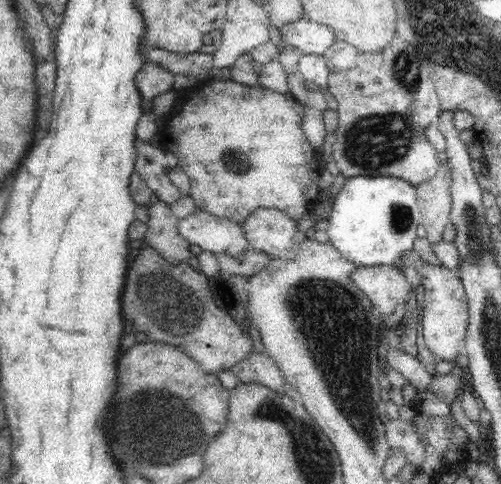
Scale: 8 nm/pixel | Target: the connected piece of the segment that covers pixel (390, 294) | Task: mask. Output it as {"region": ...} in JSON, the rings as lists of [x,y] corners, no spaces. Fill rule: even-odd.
{"region":[[[389,265],[368,268],[357,267],[352,272],[350,280],[364,292],[370,303],[374,305],[374,309],[377,309],[380,314],[392,314],[398,304],[406,304],[408,294],[411,292],[410,275],[405,273],[405,270]]]}

